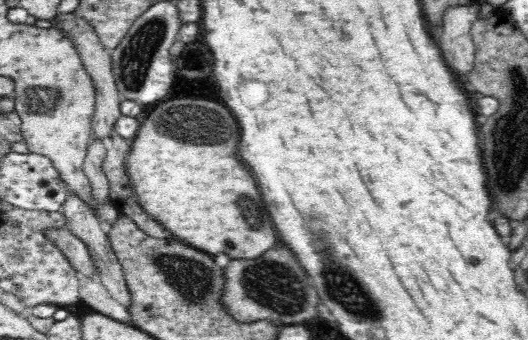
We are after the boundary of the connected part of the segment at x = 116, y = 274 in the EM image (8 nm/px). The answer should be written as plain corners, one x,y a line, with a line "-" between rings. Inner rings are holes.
71,192
67,195
66,201
64,201
60,210
66,216
67,228
76,235
76,237
84,240
87,244
99,269
99,278
105,285
106,290
108,290
114,300
118,301
120,305
126,307
129,311
131,308
132,294
130,294
130,290
128,290
122,264
118,261
112,249
109,237
107,233
104,233
104,231
100,229
100,223
98,223
99,216
94,212
90,203
87,203
87,201
84,201
81,197

